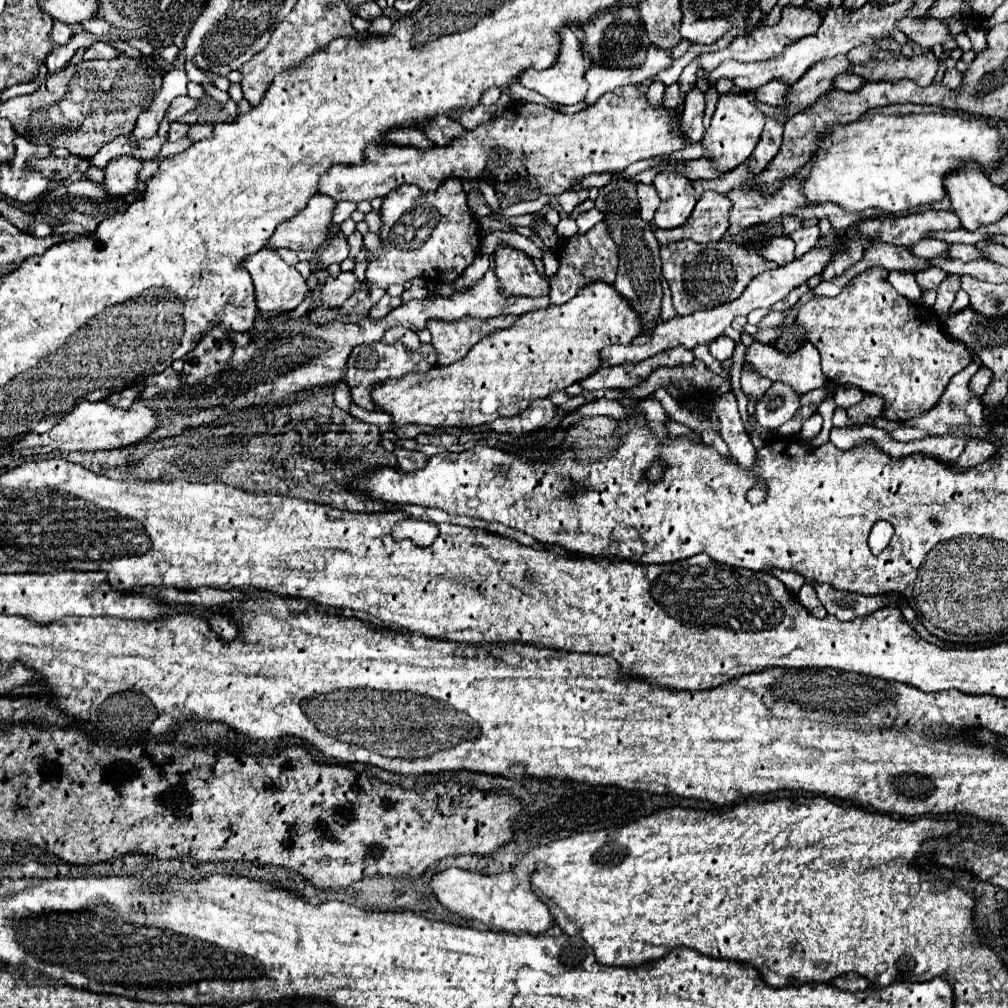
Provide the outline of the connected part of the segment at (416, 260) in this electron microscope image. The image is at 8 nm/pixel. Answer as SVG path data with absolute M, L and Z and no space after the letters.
M447 180L439 190L415 198L415 204L413 208L411 186L401 186L383 200L383 228L379 232L383 248L367 268L367 282L373 286L387 288L391 284L405 284L411 278L451 284L473 264L481 248L481 228L469 212L461 180Z

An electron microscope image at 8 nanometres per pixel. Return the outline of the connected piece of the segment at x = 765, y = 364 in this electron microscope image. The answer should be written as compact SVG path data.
M753 342L745 352L745 364L749 364L759 376L769 378L771 382L789 384L797 394L807 394L807 392L811 392L815 388L827 386L827 378L821 372L819 352L813 348L811 342L805 344L805 348L801 348L801 352L797 352L797 356L785 356L783 352L777 352L773 346Z

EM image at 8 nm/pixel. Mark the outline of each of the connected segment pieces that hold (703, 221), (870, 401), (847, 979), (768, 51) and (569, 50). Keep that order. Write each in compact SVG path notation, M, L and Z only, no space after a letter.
M705 192L683 226L675 230L657 230L655 236L661 246L679 240L695 240L703 244L711 240L721 240L721 236L729 228L729 210L731 200L727 196Z
M865 394L865 400L861 400L861 404L847 410L849 420L853 420L857 426L867 426L867 424L873 424L875 418L885 418L883 416L883 408L885 408L883 402L885 400L881 396Z
M849 972L849 974L841 974L841 976L837 976L837 978L833 980L833 984L835 984L837 988L841 988L841 990L849 990L849 992L871 988L871 984L869 984L863 976L857 976L855 972Z
M783 6L781 10L781 22L775 26L767 26L767 28L757 28L745 36L737 36L727 48L719 50L719 52L709 52L709 54L701 54L699 56L699 64L705 72L715 70L723 60L739 60L739 62L757 62L757 60L769 60L773 56L781 56L781 48L801 40L801 36L807 36L811 32L817 32L817 28L821 26L821 18L815 10L811 8L797 8L797 6Z
M563 26L559 30L559 38L561 38L561 46L559 46L559 54L557 54L557 60L551 68L547 70L533 70L533 68L527 68L525 72L519 74L519 82L529 88L529 90L535 90L539 92L541 96L549 98L551 102L557 102L557 104L579 104L585 94L587 94L587 84L585 84L585 72L587 68L593 64L589 60L589 56L583 56L581 52L581 38L569 28L569 26Z

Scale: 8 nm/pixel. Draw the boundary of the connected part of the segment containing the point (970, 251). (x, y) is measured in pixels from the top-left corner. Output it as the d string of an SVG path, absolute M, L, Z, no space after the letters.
M951 244L947 250L949 258L957 258L957 260L977 260L983 258L981 250L975 246L967 246L967 244Z

